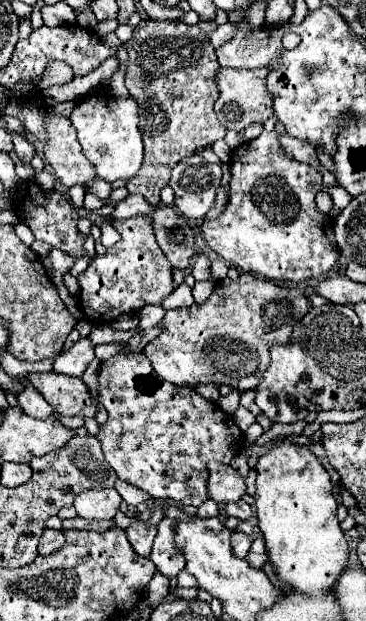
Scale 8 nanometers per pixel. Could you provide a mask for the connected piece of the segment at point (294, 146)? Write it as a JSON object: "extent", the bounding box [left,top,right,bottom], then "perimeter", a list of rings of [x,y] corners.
{"extent":[280,134,320,168],"perimeter":[[[286,134],[280,136],[280,142],[282,142],[282,148],[294,158],[294,160],[300,160],[300,162],[306,162],[314,168],[320,166],[318,162],[318,156],[316,156],[316,150],[308,144],[308,142],[298,142],[298,138],[290,138]]]}

